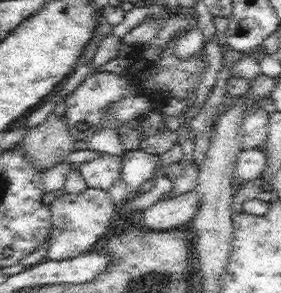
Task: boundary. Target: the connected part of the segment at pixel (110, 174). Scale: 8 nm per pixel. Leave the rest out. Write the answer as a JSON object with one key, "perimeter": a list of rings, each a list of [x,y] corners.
{"perimeter":[[[102,155],[82,164],[79,173],[87,187],[107,190],[121,175],[121,167],[121,156]]]}

